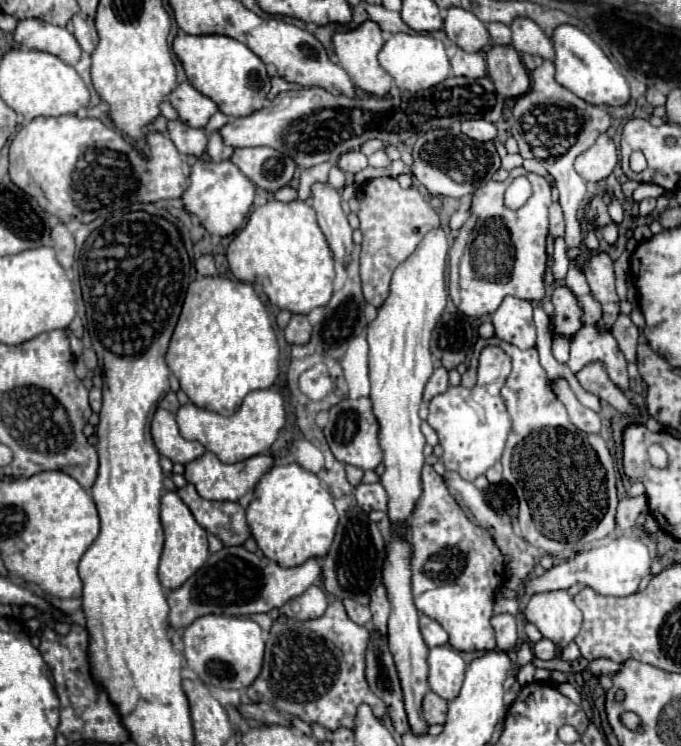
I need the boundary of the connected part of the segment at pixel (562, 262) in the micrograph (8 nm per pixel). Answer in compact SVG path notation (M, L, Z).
M557 237L557 239L555 239L555 265L553 265L555 281L563 279L565 273L567 273L567 269L569 269L569 259L567 259L565 237Z

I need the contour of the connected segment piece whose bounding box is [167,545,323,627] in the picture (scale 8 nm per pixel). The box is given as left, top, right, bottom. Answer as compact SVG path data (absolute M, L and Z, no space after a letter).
M243 545L223 547L213 553L209 561L181 585L177 591L169 591L167 601L171 607L169 623L175 627L187 627L197 617L215 613L215 615L237 615L249 617L257 613L269 613L285 605L285 601L299 597L321 577L321 563L317 557L307 559L297 567L281 567L275 561L269 561L263 553L251 553Z

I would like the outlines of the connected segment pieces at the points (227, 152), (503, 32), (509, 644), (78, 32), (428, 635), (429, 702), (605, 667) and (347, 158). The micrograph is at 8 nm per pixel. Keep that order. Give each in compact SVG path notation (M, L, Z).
M213 131L213 133L209 135L207 153L209 153L209 157L211 157L215 163L229 159L229 157L233 155L233 151L235 151L235 149L233 149L231 145L225 145L225 143L223 143L223 137L221 137L219 131Z
M489 23L487 31L489 31L489 35L491 35L495 45L509 45L511 43L511 31L509 31L507 25L503 25L503 23Z
M495 615L491 623L495 627L497 649L505 649L505 653L513 651L517 647L517 639L519 639L517 617L513 617L513 615Z
M79 15L73 17L73 35L85 53L93 53L93 49L97 47L97 41L99 41L97 33Z
M423 615L419 617L419 625L421 625L421 635L427 643L427 647L437 647L437 645L447 645L447 631L431 617Z
M429 691L423 699L423 717L427 721L427 725L435 725L435 723L445 723L447 717L447 701L441 699L437 693Z
M597 659L597 661L589 663L589 673L591 675L613 675L619 669L621 669L621 663L613 663L609 659Z
M349 151L349 153L341 155L341 159L339 159L339 169L347 171L351 175L365 169L365 167L367 167L367 157L359 151Z

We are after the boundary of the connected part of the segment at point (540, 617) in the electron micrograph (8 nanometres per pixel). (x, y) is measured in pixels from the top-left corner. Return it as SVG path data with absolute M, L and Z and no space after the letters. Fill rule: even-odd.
M563 589L533 595L525 607L525 617L561 649L575 639L583 619L573 597Z

